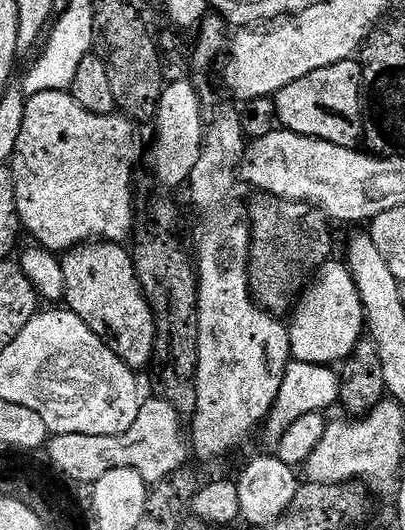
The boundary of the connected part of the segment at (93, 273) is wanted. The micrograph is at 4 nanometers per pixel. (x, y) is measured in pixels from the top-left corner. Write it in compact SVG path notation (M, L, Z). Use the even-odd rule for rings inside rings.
M91 240L78 244L61 257L66 295L64 304L74 312L126 365L135 370L154 359L156 322L154 312L134 269L134 258L121 243Z

